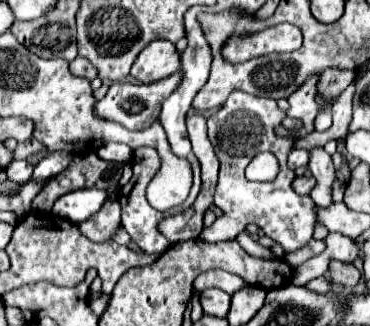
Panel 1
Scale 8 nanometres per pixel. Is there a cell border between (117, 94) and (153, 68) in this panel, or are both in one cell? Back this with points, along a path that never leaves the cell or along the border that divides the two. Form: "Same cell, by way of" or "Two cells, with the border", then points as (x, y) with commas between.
Two cells, with the border (131, 79), (141, 84), (152, 84), (153, 82), (158, 82), (164, 80), (165, 78), (169, 78), (169, 76), (172, 76), (174, 73), (180, 71)

